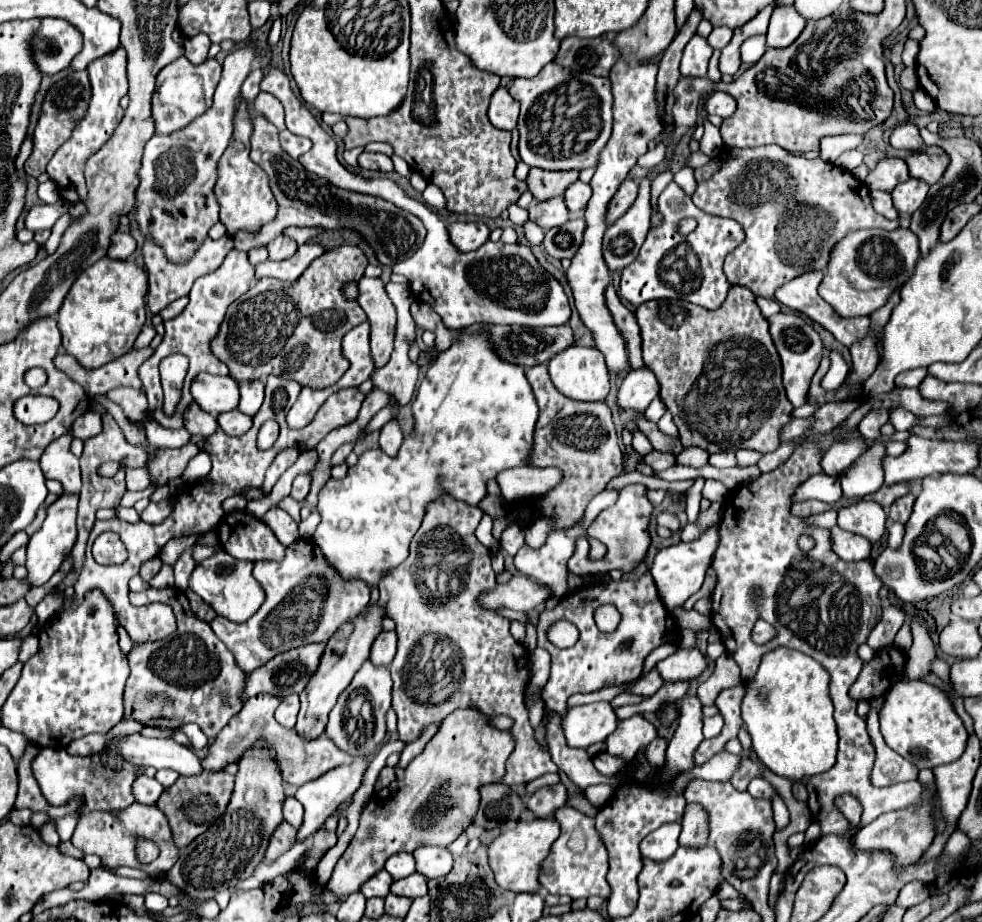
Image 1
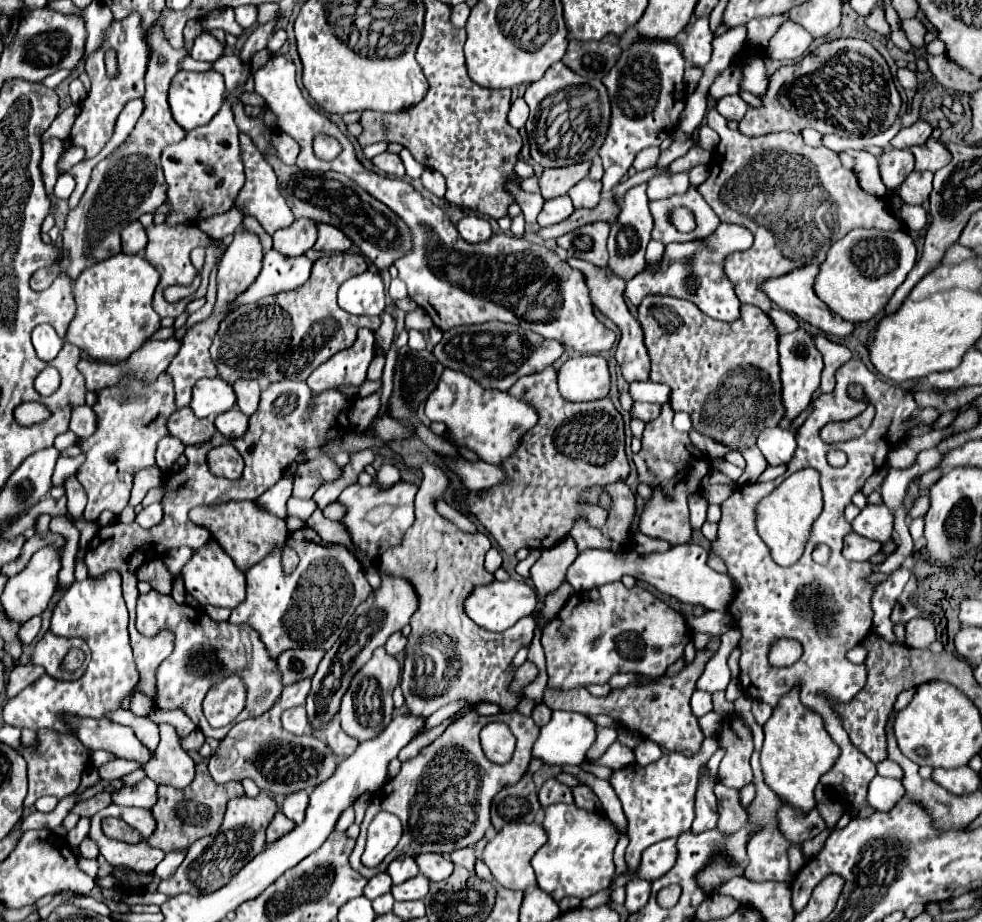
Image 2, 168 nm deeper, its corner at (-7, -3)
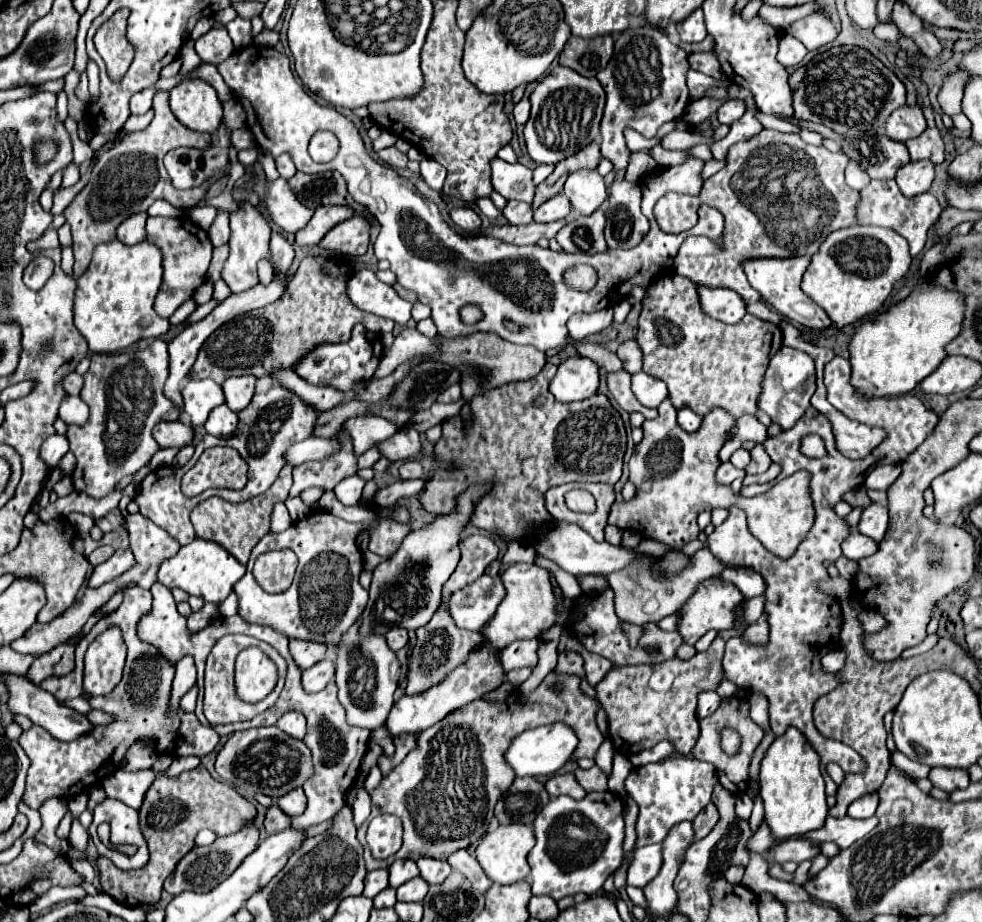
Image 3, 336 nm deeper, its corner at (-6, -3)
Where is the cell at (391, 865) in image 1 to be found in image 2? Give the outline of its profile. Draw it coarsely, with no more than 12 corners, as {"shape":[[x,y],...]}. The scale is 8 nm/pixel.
{"shape":[[414,857],[394,859],[388,873],[394,885],[416,877],[418,865]]}

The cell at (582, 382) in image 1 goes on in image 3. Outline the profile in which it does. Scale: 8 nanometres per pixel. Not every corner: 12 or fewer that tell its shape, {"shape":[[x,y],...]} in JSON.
{"shape":[[585,357],[565,359],[551,379],[561,403],[589,399],[599,367]]}

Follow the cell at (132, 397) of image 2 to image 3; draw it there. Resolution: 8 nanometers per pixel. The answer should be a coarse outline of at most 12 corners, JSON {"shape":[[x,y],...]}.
{"shape":[[167,343],[97,353],[79,395],[91,415],[67,425],[73,487],[95,499],[147,465]]}

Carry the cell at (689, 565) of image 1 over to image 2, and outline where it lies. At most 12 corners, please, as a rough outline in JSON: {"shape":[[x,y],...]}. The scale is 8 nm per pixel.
{"shape":[[694,543],[666,553],[590,549],[566,577],[574,591],[620,581],[682,603],[726,609],[734,581]]}

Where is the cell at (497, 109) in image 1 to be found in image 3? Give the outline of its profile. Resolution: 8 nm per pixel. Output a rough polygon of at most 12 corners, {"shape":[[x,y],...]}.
{"shape":[[527,97],[513,107],[517,125],[525,125],[529,119]]}

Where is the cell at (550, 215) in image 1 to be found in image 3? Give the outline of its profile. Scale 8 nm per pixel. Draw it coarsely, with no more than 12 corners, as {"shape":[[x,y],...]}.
{"shape":[[563,193],[551,197],[535,211],[537,223],[559,221],[569,215]]}

